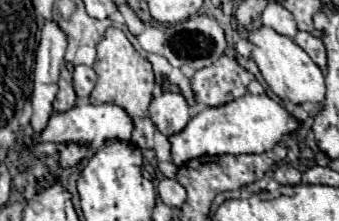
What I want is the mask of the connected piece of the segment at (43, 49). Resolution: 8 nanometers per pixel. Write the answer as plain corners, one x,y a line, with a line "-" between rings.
45,21
41,29
35,69
33,69
33,131
43,131
53,113
53,99
57,95
59,69
65,55
65,33
55,21

